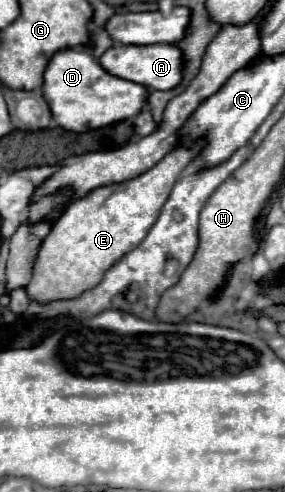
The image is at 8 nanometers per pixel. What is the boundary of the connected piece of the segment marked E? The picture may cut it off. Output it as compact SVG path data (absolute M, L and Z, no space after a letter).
M200 144L196 148L180 146L138 178L102 186L100 190L76 200L60 216L40 248L34 276L26 286L28 296L40 304L48 304L54 300L72 300L96 288L104 274L144 240L144 234L148 234L160 216L160 210L178 176L192 162L192 158L198 156L198 152Z

